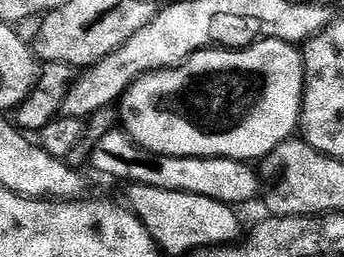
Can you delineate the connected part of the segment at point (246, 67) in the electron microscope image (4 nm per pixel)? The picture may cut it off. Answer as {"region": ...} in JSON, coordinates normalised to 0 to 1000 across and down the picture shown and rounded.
{"region":[[[765,148],[689,195],[573,202],[538,249],[445,280],[395,315],[355,370],[349,482],[410,576],[468,607],[648,607],[666,623],[750,630],[869,510],[887,331],[875,198],[823,156]]]}

